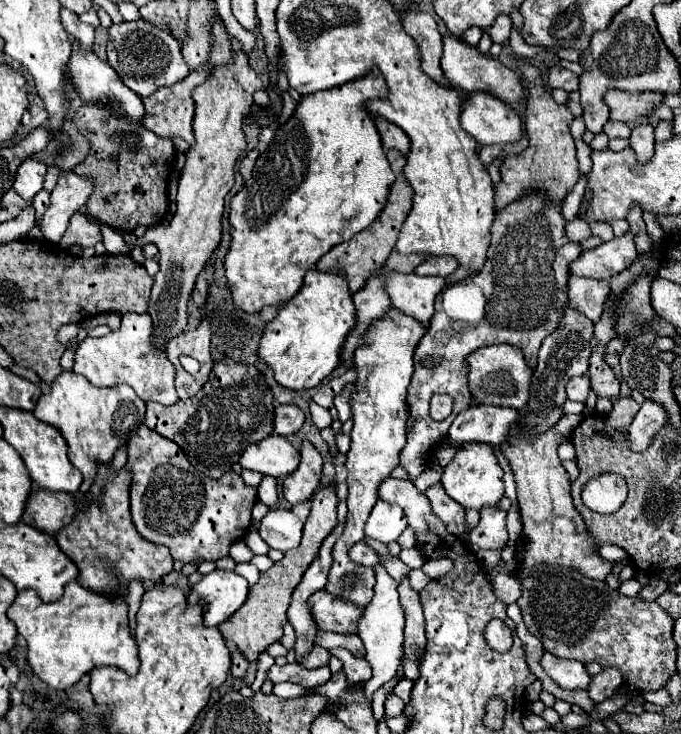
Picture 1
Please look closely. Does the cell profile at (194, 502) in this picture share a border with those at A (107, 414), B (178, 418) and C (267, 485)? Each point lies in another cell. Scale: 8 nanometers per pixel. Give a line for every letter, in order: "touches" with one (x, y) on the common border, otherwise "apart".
A: touches (133, 433)
B: touches (184, 453)
C: touches (256, 494)

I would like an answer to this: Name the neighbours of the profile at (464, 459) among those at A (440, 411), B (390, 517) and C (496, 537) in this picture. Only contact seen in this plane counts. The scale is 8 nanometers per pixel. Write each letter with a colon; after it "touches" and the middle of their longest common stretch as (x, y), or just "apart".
A: apart
B: apart
C: touches (487, 506)

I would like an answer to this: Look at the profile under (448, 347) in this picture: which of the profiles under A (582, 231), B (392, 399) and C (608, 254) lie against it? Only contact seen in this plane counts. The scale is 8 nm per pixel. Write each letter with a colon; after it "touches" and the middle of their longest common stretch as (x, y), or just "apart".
A: touches (568, 237)
B: touches (413, 369)
C: touches (572, 262)

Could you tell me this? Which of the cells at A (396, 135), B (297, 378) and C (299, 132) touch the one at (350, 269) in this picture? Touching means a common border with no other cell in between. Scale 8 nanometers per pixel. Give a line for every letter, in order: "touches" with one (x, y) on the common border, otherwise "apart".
A: touches (397, 149)
B: touches (339, 273)
C: touches (374, 219)

